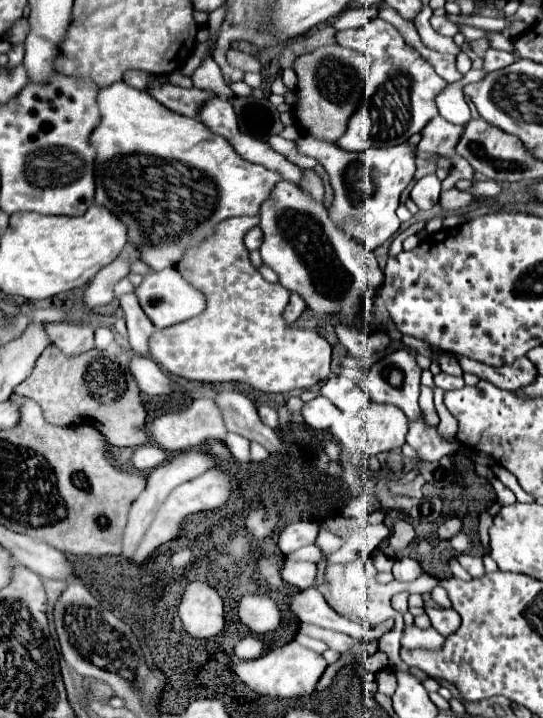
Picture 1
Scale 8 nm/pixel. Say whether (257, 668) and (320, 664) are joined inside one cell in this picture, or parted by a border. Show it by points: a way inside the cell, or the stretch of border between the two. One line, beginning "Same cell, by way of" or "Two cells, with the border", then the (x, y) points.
Same cell, by way of (286, 663)

